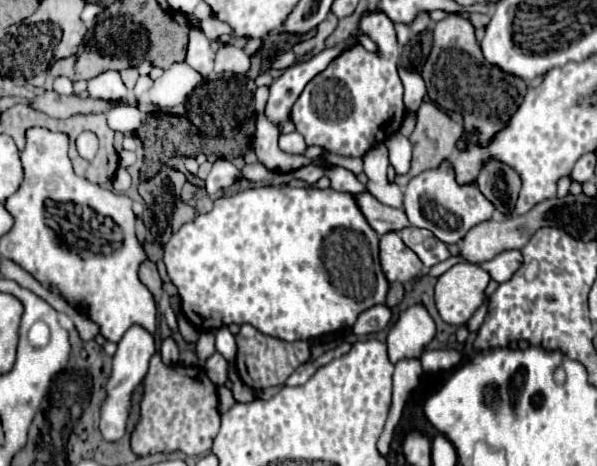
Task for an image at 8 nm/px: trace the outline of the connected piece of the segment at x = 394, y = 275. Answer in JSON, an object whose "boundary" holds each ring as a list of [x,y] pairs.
{"boundary":[[[389,231],[381,237],[381,267],[389,283],[409,283],[415,277],[419,277],[423,263],[421,259],[403,243],[401,235],[397,231]]]}

